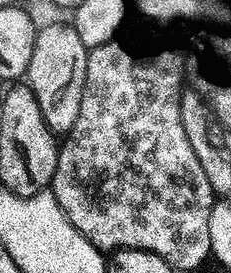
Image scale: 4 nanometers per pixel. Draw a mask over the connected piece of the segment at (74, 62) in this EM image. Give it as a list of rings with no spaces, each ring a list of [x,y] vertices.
[[[72,25],[66,27],[42,27],[38,33],[36,49],[32,53],[32,65],[26,79],[30,92],[40,105],[40,113],[55,136],[69,135],[72,125],[80,117],[80,105],[84,105],[84,89],[88,81],[90,51],[80,41],[80,33]]]

